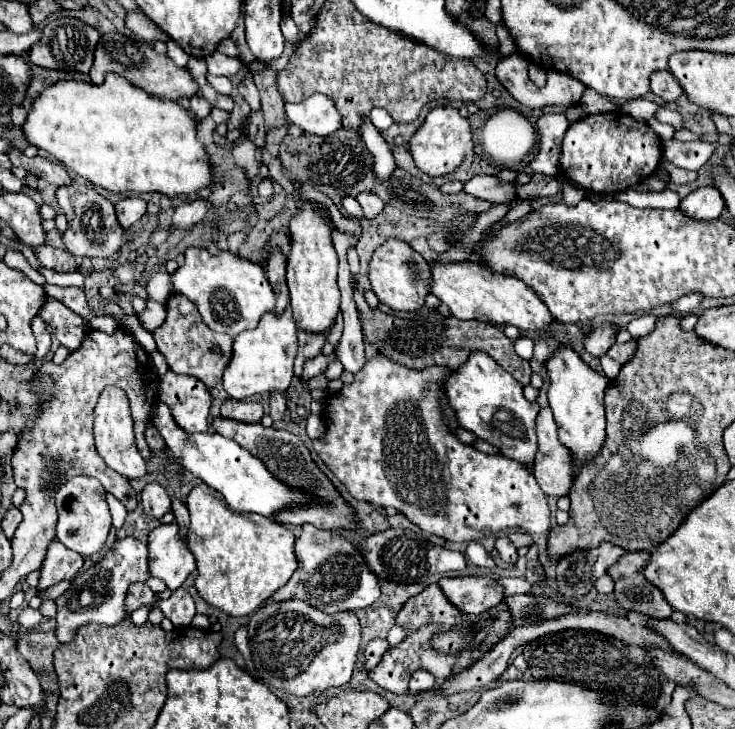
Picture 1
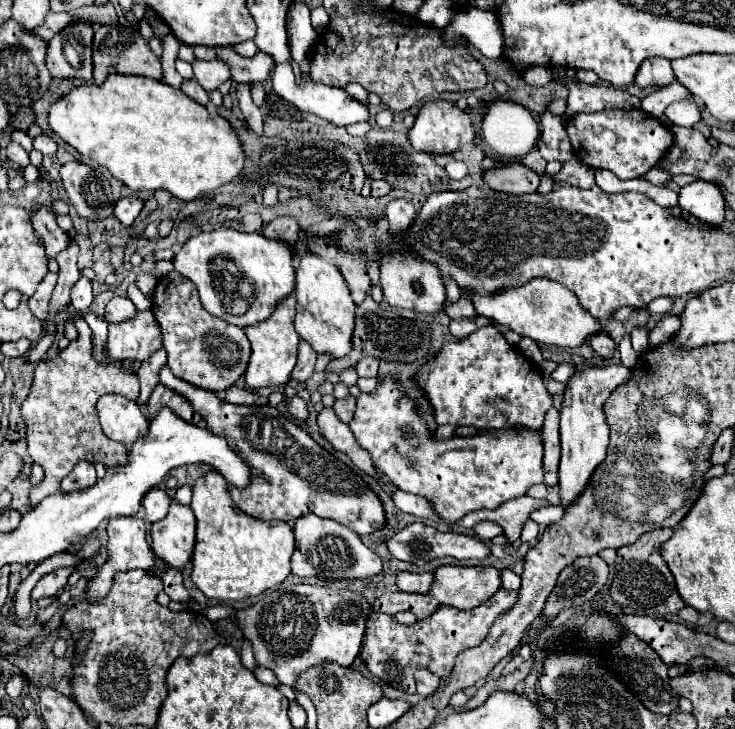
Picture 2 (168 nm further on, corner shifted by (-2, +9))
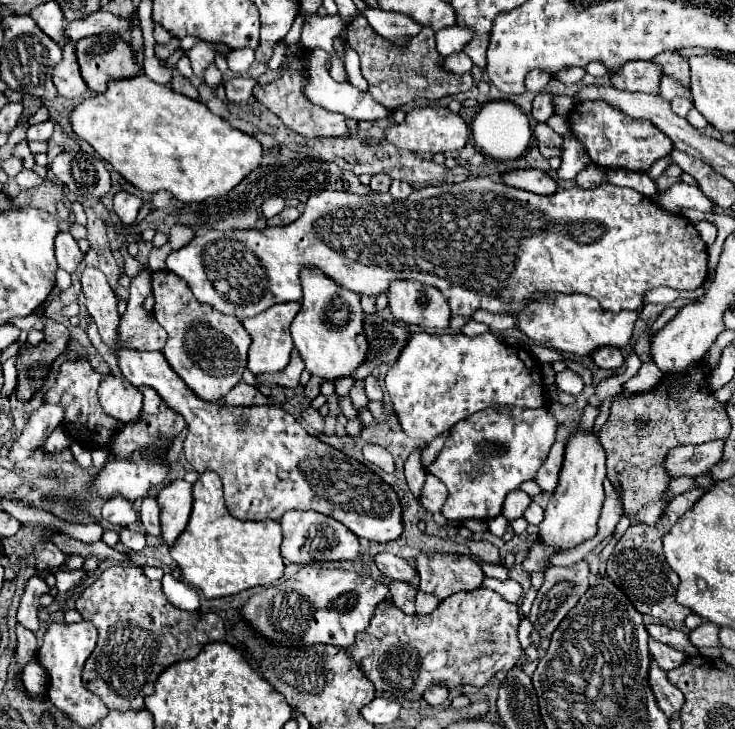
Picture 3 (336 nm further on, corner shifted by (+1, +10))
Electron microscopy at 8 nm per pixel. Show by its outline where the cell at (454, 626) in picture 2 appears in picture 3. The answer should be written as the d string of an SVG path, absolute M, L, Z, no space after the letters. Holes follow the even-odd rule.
M485 587L443 599L429 617L405 615L385 599L377 605L369 627L357 633L357 641L353 649L347 649L347 653L363 669L377 691L385 691L401 701L417 701L421 699L423 691L429 689L429 685L443 685L449 689L459 685L483 687L497 671L513 669L521 655L521 645L517 639L519 621L519 605L505 601L499 593Z

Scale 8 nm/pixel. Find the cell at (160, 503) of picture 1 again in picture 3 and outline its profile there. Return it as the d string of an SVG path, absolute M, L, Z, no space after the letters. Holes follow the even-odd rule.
M145 497L143 499L141 509L139 509L139 519L145 525L147 533L159 537L159 531L161 531L159 529L159 505L157 505L155 497Z

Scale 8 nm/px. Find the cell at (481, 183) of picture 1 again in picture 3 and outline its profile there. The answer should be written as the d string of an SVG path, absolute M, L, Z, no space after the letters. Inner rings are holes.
M513 169L513 171L503 173L501 181L509 187L525 189L539 195L549 195L557 191L557 183L541 169Z

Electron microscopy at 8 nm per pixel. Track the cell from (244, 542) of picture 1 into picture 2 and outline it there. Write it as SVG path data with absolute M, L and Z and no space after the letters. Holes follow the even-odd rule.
M210 470L194 484L192 510L196 516L196 544L192 554L192 582L216 600L244 600L278 586L290 574L294 532L280 520L264 522L246 516L230 498L226 480Z

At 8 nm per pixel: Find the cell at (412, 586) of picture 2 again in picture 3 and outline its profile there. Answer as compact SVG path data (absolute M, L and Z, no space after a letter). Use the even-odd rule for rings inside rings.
M379 553L375 555L375 565L379 567L381 573L385 573L385 577L389 581L403 581L403 583L411 583L417 577L417 569L407 563L405 559L391 555L391 553Z

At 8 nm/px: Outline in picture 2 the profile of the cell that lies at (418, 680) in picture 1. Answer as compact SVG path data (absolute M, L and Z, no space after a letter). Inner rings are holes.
M418 670L418 672L414 674L414 678L416 678L418 694L420 694L420 696L424 696L424 698L432 696L432 694L436 692L436 688L440 686L440 678L438 678L436 674L428 672L428 670Z

